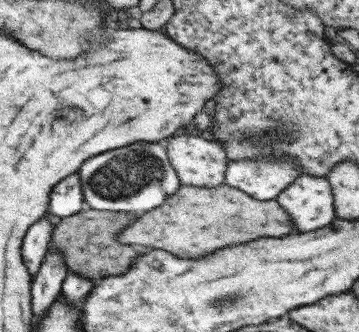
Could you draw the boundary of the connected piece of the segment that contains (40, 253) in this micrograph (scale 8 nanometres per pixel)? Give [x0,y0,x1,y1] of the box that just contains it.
[20,217,54,279]

